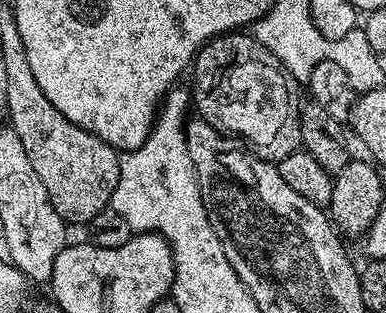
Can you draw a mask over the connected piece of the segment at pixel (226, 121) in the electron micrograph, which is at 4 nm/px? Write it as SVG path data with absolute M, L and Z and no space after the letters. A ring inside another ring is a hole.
M247 33L216 35L215 38L200 47L198 55L193 60L193 72L195 71L193 99L196 104L199 102L199 107L203 110L200 111L202 118L218 127L220 132L230 133L240 140L243 138L248 143L246 146L259 159L278 161L289 157L289 153L300 150L303 142L301 121L299 120L300 84L283 66L283 63L277 61L277 57L273 57L271 50L259 43L254 34L243 34Z

